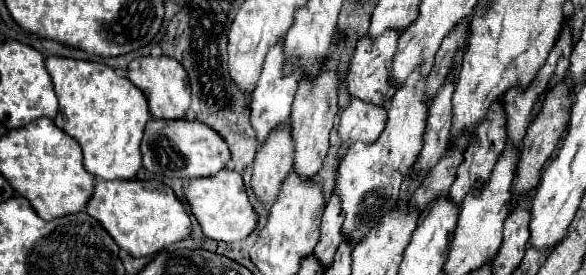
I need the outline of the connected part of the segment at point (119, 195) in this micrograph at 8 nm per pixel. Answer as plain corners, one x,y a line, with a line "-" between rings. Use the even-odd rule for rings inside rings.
98,178
96,186
94,186
94,196
88,202
86,212
90,216
94,216
108,230
108,234
118,242
118,246
122,250
126,250
128,254
132,254
134,258
154,256
154,254
162,252
164,248
186,240
192,230
192,220
186,212
184,202
176,198
176,194
170,186
156,182
156,180
100,180

